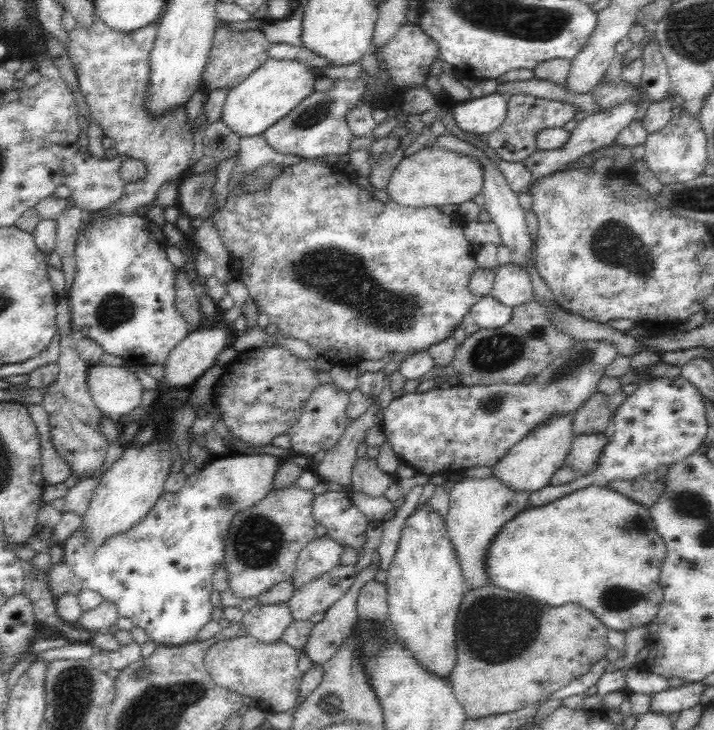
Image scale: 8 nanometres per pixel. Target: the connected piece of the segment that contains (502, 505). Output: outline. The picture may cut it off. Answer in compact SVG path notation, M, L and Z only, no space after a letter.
M494 475L486 478L465 476L454 484L450 491L450 509L445 520L450 541L458 553L460 567L464 571L465 591L490 584L485 573L485 550L506 522L530 507L530 495L531 492L526 490L513 490Z

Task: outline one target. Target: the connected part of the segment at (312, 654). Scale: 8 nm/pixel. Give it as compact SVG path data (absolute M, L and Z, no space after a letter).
M372 565L362 568L358 573L358 577L356 578L352 588L350 588L342 598L334 602L334 604L325 611L325 617L322 621L314 624L312 634L310 635L310 638L308 638L308 642L306 642L304 648L308 660L310 660L313 665L326 664L326 662L328 662L328 660L338 652L338 648L340 648L342 642L346 639L346 636L351 632L351 626L358 619L356 601L358 600L360 588L366 585L370 580L375 579L377 572L378 569L372 567Z

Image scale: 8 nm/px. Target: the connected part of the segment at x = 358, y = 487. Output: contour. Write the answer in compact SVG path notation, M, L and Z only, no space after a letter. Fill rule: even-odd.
M357 458L353 469L353 488L361 494L377 498L387 495L387 489L395 485L397 478L380 470L377 460Z

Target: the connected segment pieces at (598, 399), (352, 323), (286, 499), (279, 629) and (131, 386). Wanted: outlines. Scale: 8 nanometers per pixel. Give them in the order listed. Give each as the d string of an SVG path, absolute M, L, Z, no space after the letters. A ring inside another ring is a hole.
M596 391L573 412L572 426L575 436L600 434L610 424L612 410L608 407L608 395Z
M303 161L292 166L284 166L280 178L272 182L264 192L247 194L241 192L241 188L233 187L224 210L221 213L214 211L214 218L220 237L228 249L234 277L244 282L250 291L250 298L256 300L259 310L268 314L270 322L276 324L281 334L307 342L318 351L318 354L323 354L333 362L357 365L363 360L380 360L392 350L395 350L396 354L407 350L422 350L450 337L450 332L461 322L470 307L479 300L468 290L469 276L478 267L475 247L470 245L463 235L463 226L469 214L444 215L438 211L440 206L412 208L400 206L391 200L386 205L382 205L368 190L352 185L346 178L347 176L334 165Z
M292 488L270 492L260 505L249 507L232 522L226 536L224 568L229 575L229 590L240 600L258 598L292 577L300 551L316 539L312 517L312 490Z
M260 603L245 612L242 625L247 634L253 636L258 642L272 644L282 641L284 630L292 624L293 618L286 604Z
M101 363L91 364L88 370L87 385L96 408L117 422L121 416L132 412L142 404L142 393L146 390L138 378L126 369L126 365L118 367Z

